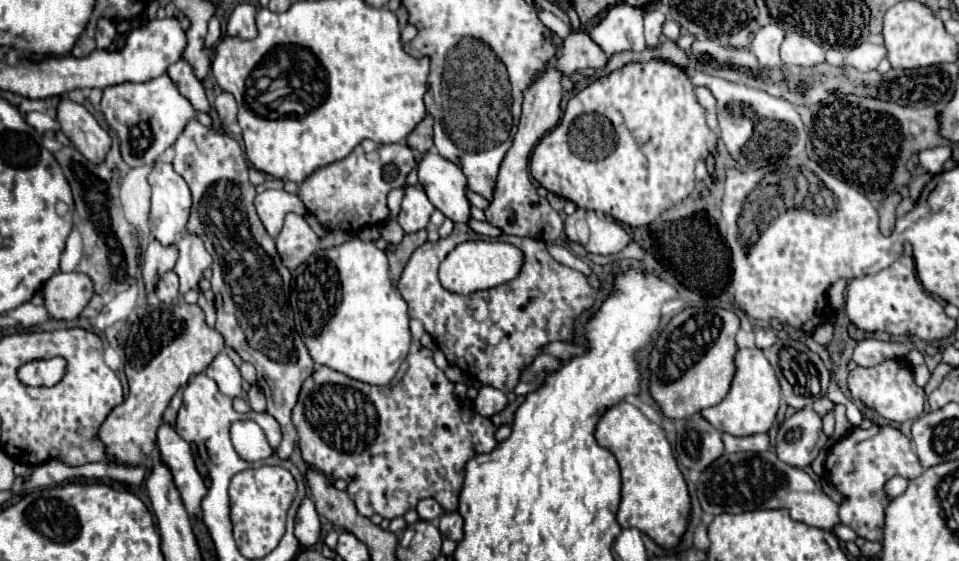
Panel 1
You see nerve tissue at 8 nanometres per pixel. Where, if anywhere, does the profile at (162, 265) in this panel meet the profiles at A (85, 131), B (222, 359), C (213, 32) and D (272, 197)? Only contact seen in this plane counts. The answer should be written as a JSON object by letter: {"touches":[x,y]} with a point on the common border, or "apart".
{"A":"apart","B":"apart","C":"apart","D":"apart"}

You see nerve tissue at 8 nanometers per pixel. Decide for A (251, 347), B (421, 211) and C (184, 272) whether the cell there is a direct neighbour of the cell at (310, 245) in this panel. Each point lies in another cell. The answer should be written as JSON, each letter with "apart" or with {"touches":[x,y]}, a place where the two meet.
{"A":{"touches":[280,256]},"B":"apart","C":"apart"}

